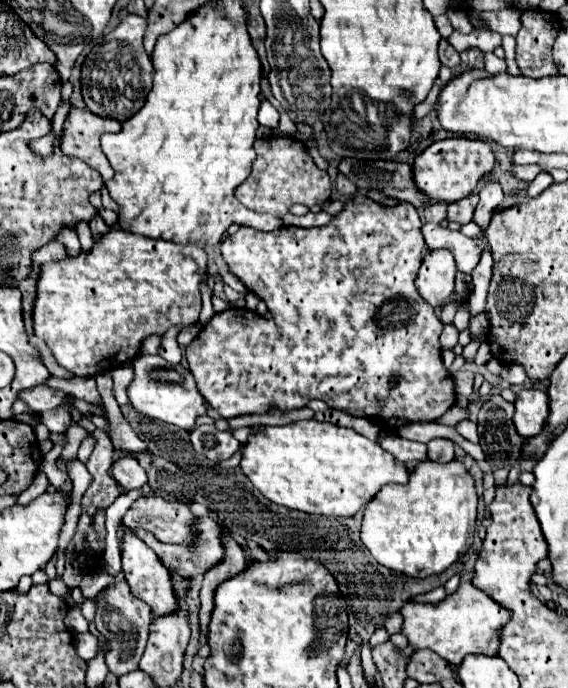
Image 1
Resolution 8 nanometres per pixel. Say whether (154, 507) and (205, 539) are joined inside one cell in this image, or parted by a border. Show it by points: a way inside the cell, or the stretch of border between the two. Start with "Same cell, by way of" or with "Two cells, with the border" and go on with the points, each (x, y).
Two cells, with the border (129, 529), (139, 528), (147, 530), (157, 538), (157, 541), (169, 545), (189, 545), (193, 543), (194, 531), (192, 530), (192, 525), (197, 518)

